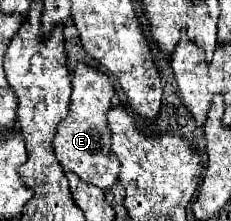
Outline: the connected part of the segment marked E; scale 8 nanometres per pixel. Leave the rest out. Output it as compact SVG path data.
M80 63L72 73L72 97L68 107L68 117L60 121L58 133L54 137L54 151L64 171L76 173L82 181L92 183L100 189L108 189L118 181L120 161L110 149L110 127L106 113L112 107L114 87L102 71Z

